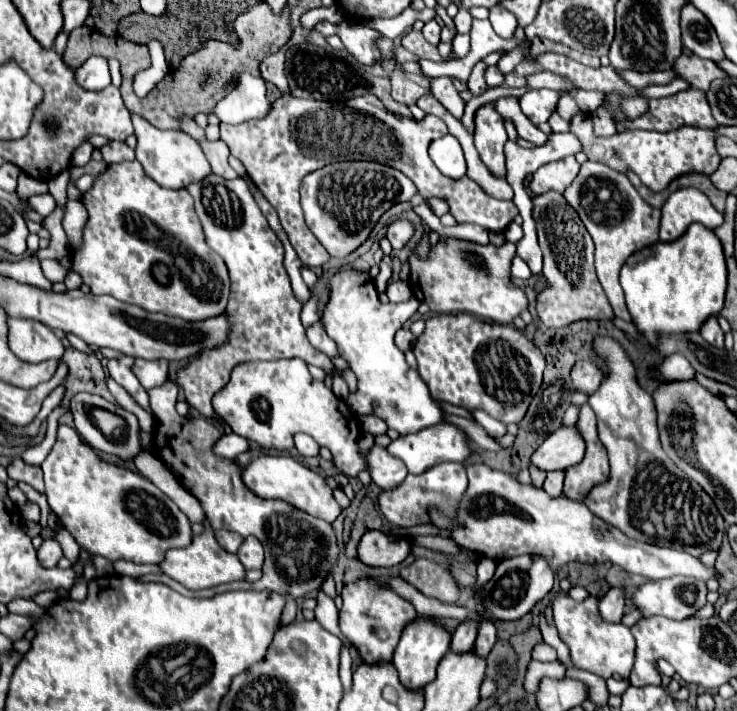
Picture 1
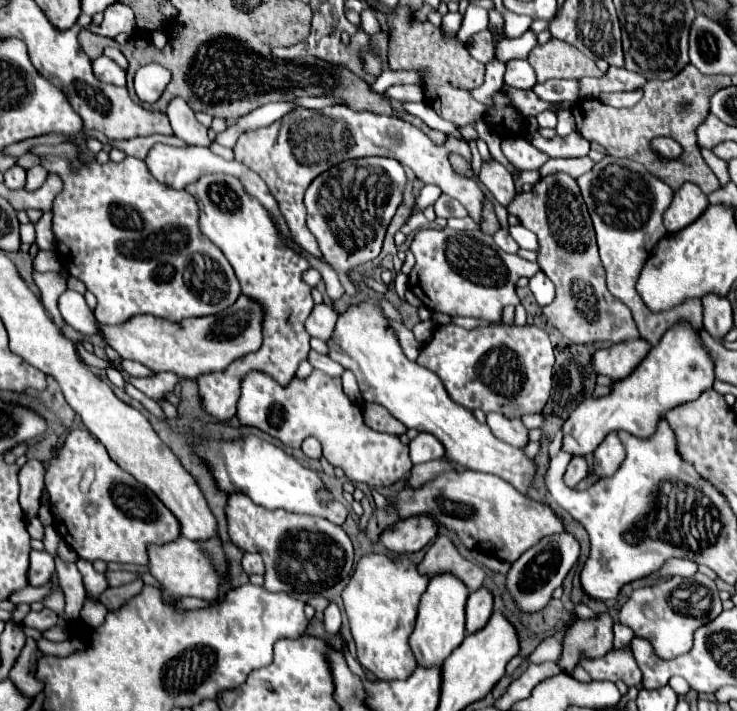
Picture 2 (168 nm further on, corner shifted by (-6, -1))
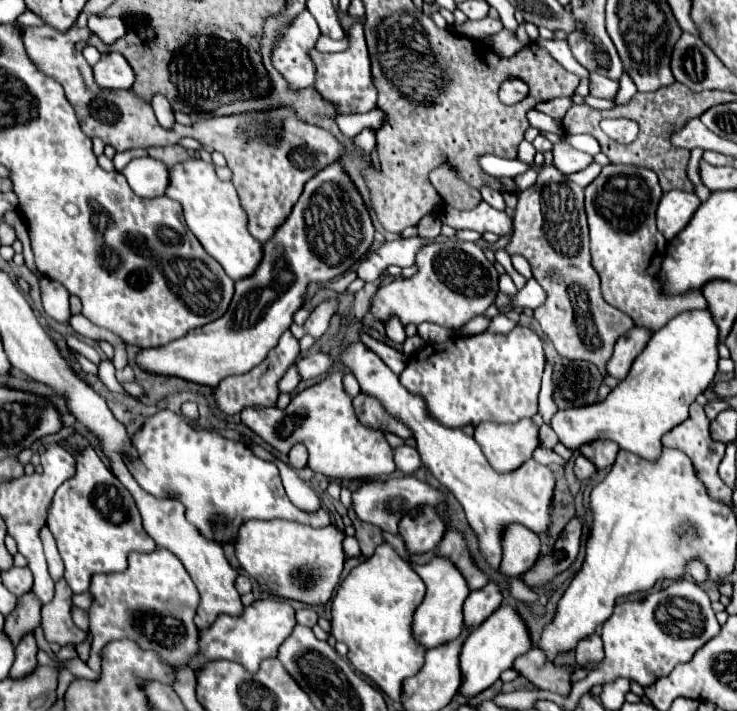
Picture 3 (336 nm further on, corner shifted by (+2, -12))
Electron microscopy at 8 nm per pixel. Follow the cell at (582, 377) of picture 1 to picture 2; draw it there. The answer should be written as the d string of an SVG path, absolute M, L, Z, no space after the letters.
M642 339L624 341L610 349L598 349L592 357L592 369L596 375L608 375L612 381L620 381L636 369L648 351L650 343Z

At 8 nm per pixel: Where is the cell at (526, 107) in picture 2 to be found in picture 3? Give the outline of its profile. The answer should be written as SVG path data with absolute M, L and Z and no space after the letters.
M532 110L528 112L528 120L534 128L540 128L540 130L546 130L546 132L554 132L554 134L564 134L564 128L554 120L550 118L548 114L542 114L538 110Z

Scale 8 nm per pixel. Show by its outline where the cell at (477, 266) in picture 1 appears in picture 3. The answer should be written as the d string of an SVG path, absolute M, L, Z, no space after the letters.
M458 240L424 246L416 256L416 264L418 272L412 278L398 278L386 286L378 286L370 300L374 320L386 324L396 316L402 326L434 322L456 330L494 304L498 294L498 272L474 242Z

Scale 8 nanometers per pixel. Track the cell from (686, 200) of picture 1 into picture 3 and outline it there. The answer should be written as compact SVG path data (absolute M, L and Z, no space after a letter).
M682 190L664 192L656 212L658 230L662 232L662 236L666 240L672 240L690 222L698 206L700 206L700 200L692 192L682 192Z

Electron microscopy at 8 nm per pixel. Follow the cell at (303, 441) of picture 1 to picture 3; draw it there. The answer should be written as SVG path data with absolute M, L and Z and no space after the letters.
M302 444L292 446L292 450L288 452L288 464L290 464L292 468L304 468L306 462L308 462L308 452L306 452L306 448L304 448Z

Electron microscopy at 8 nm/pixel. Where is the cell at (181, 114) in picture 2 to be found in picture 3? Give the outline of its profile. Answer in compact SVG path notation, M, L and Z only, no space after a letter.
M156 94L156 96L152 98L152 106L154 106L154 112L156 112L158 122L160 122L164 128L170 128L170 126L174 124L174 112L172 112L170 102L166 100L166 96Z

